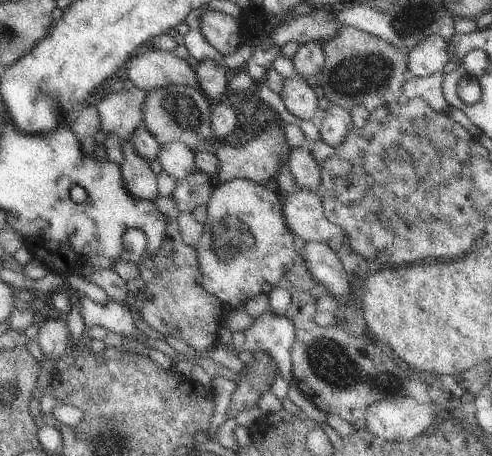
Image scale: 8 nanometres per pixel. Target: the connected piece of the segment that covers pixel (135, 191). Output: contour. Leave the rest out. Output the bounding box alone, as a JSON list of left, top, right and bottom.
[120,138,159,201]

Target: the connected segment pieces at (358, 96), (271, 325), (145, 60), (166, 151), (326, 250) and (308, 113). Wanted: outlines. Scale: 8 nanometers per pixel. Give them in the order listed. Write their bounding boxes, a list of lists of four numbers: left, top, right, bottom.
[[319,25,409,112],[245,310,295,384],[128,51,200,90],[158,142,196,181],[300,242,350,296],[280,72,319,120]]

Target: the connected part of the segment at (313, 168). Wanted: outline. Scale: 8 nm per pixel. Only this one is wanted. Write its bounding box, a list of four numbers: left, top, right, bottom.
[288,145,321,191]

